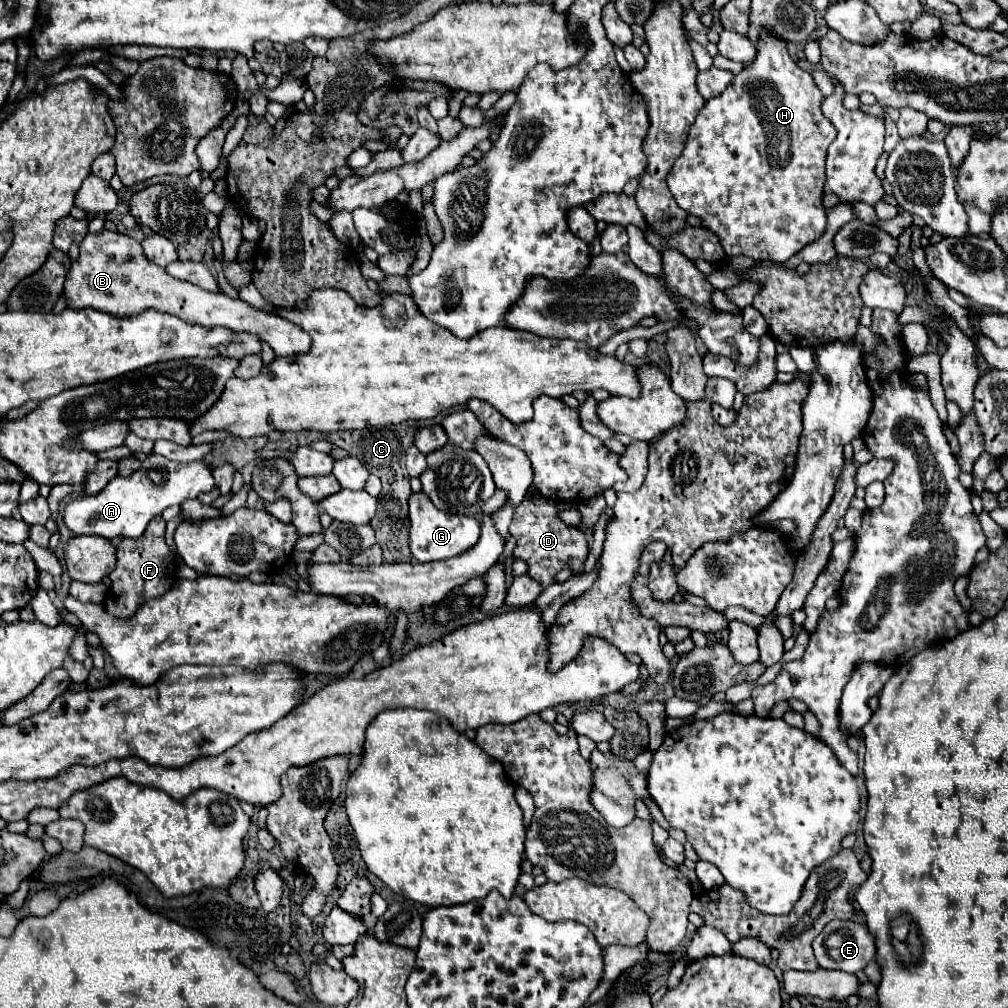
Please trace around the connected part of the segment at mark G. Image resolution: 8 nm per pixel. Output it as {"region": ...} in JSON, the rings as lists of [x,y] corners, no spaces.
{"region":[[[420,491],[412,493],[408,499],[410,507],[410,551],[418,561],[440,561],[460,555],[474,547],[480,539],[480,523],[470,515],[452,515],[442,509],[436,509],[430,499]]]}

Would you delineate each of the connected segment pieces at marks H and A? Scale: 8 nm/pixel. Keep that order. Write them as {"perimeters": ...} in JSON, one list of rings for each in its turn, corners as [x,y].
{"perimeters":[[[[762,27],[754,61],[734,75],[720,97],[704,103],[666,183],[678,207],[698,217],[702,227],[720,239],[728,257],[744,255],[754,261],[784,263],[824,233],[824,161],[826,149],[836,137],[836,129],[822,115],[822,101],[824,95],[812,75],[792,61],[786,41]]],[[[148,455],[140,471],[130,477],[114,477],[100,493],[72,499],[62,509],[62,523],[74,535],[100,535],[100,537],[140,537],[148,521],[160,515],[170,505],[182,505],[188,499],[196,499],[214,487],[212,469],[204,461],[174,463]]]]}

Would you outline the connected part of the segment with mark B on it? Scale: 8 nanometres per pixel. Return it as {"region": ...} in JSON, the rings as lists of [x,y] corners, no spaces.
{"region":[[[100,231],[86,235],[80,243],[80,257],[70,265],[64,281],[64,299],[70,309],[96,309],[114,317],[134,317],[146,309],[164,311],[180,317],[186,323],[206,329],[226,327],[234,333],[250,333],[268,343],[278,357],[296,355],[296,351],[310,349],[310,337],[302,329],[294,327],[286,319],[268,311],[256,311],[240,299],[232,299],[226,293],[204,291],[192,283],[170,277],[162,267],[150,263],[142,255],[142,247],[132,237],[112,231]]]}

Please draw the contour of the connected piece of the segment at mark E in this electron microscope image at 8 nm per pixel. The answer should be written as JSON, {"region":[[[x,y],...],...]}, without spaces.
{"region":[[[830,921],[812,947],[820,967],[846,973],[862,971],[876,955],[874,935],[856,921]]]}

